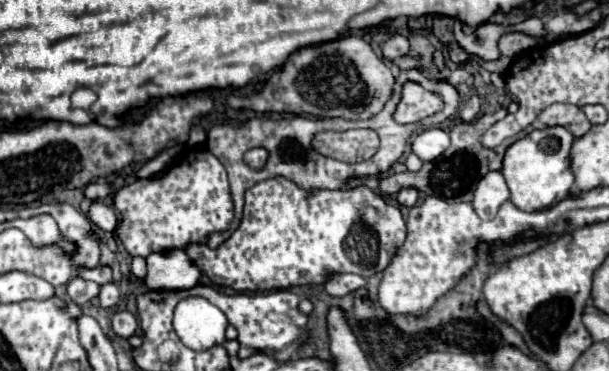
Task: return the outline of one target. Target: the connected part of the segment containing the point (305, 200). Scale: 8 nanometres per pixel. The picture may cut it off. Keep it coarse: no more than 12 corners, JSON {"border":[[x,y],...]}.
{"border":[[366,185],[246,189],[214,285],[270,291],[388,267],[400,207]]}

